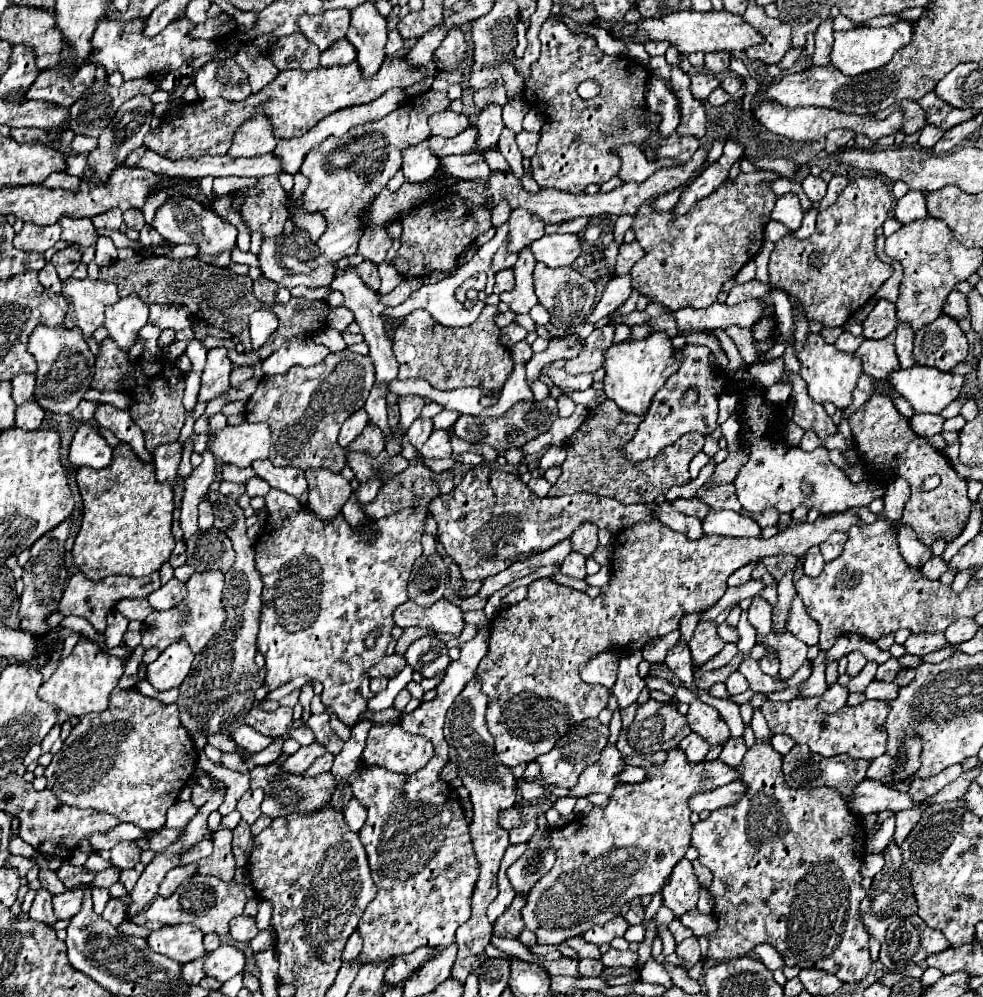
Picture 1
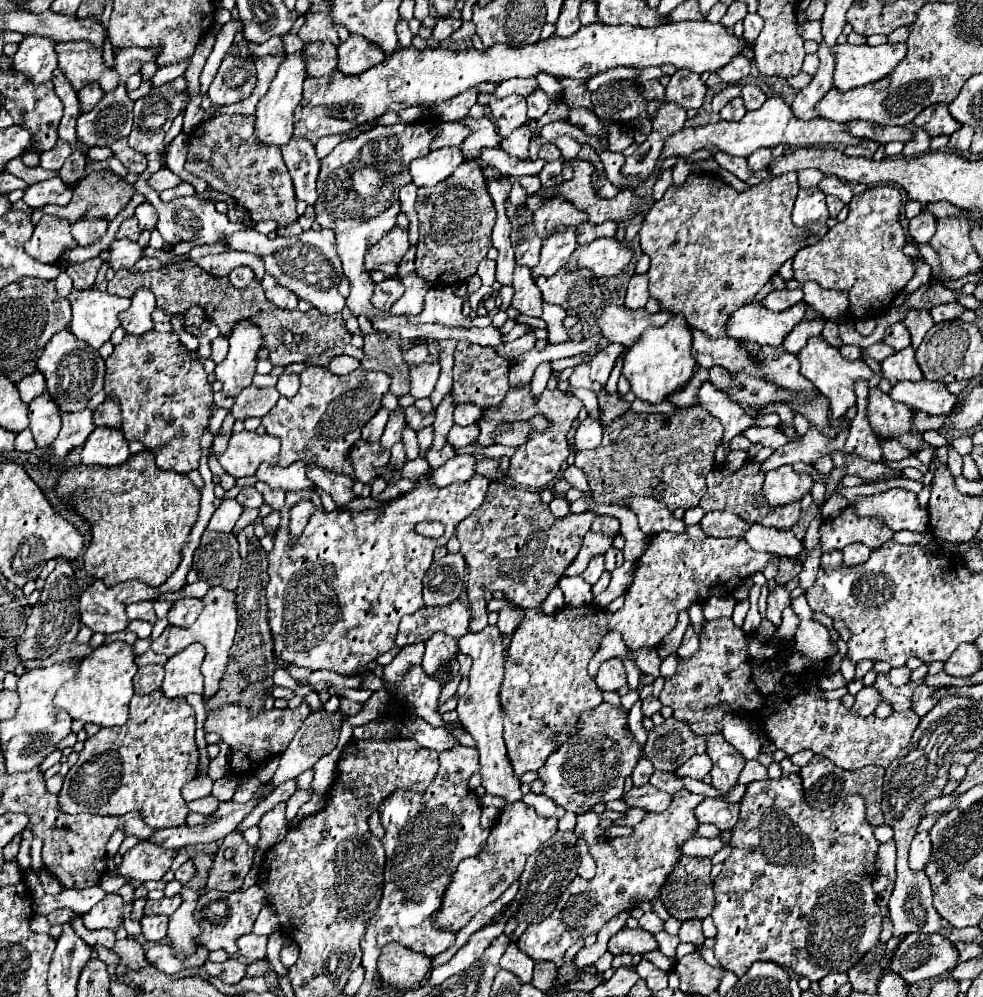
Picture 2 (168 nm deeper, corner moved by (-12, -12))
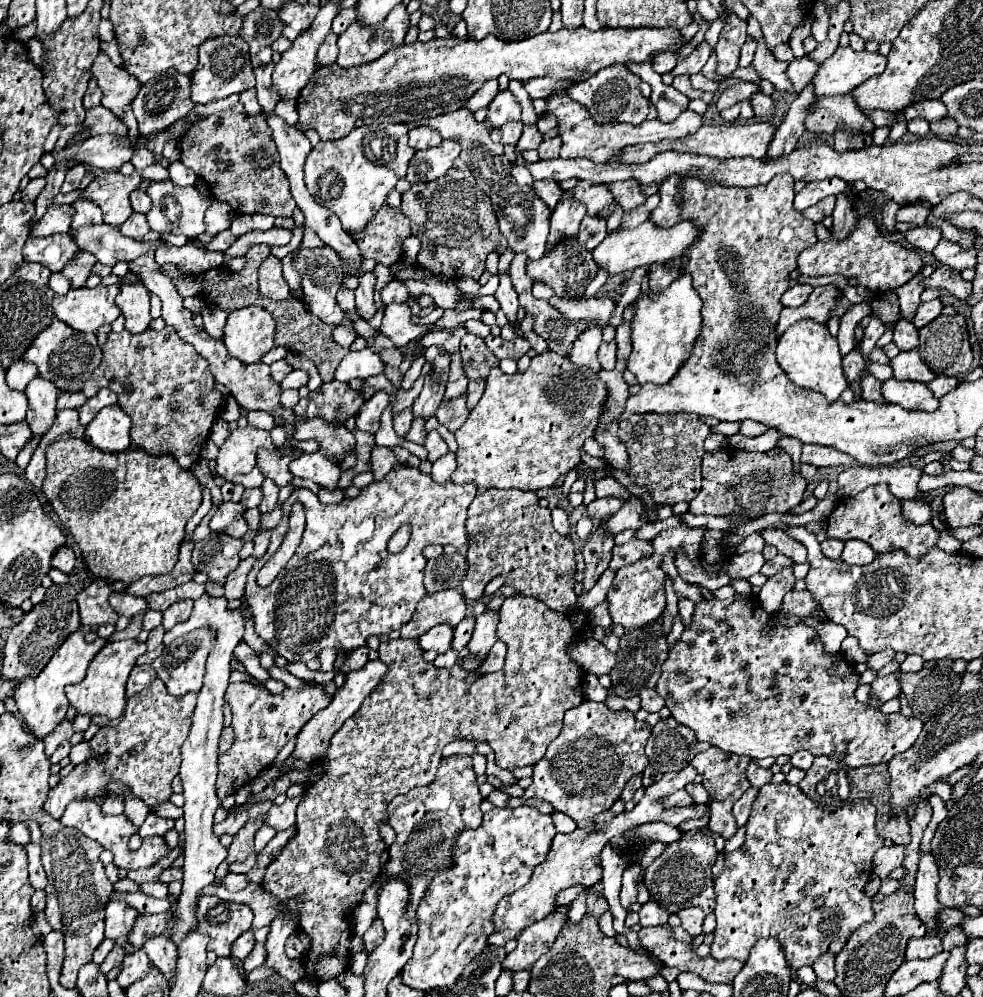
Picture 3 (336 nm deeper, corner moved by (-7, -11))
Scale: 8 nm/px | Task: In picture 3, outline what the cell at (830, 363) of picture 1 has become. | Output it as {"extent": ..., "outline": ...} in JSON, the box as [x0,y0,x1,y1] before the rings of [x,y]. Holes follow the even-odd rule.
{"extent":[776,321,848,403],"outline":[[[802,321],[792,325],[778,341],[776,357],[780,367],[786,371],[786,375],[800,387],[812,389],[822,393],[828,403],[838,401],[842,391],[848,387],[848,379],[842,371],[842,355],[838,351],[836,339],[830,337],[828,327],[824,323],[816,321]]]}

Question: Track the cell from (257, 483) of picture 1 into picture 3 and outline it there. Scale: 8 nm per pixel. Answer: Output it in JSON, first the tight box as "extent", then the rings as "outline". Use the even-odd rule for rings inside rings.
{"extent":[258,479,278,513],"outline":[[[266,479],[260,489],[262,489],[262,493],[264,493],[264,499],[262,499],[262,503],[258,505],[258,509],[260,509],[260,513],[270,513],[270,511],[276,509],[276,505],[278,505],[278,487],[276,487],[270,479]]]}

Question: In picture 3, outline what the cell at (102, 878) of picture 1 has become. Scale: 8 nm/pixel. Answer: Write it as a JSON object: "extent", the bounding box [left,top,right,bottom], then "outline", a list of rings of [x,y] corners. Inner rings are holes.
{"extent":[104,901,138,941],"outline":[[[110,901],[106,907],[106,917],[104,917],[104,925],[106,925],[106,937],[118,941],[124,939],[128,935],[128,931],[132,929],[132,923],[138,915],[138,911],[126,903],[120,901]]]}

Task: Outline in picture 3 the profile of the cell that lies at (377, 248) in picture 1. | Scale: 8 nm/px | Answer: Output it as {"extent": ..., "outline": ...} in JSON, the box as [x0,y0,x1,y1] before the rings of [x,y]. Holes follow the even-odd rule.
{"extent":[356,205,410,267],"outline":[[[384,205],[372,223],[358,235],[356,243],[364,259],[374,259],[390,267],[402,259],[402,241],[410,235],[410,219],[388,205]]]}

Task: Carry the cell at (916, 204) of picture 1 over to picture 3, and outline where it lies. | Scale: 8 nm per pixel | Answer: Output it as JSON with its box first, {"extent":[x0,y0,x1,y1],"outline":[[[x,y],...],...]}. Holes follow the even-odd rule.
{"extent":[906,225,942,251],"outline":[[[924,225],[924,227],[912,227],[910,231],[906,231],[906,239],[912,247],[916,247],[920,251],[932,251],[938,245],[938,241],[942,239],[942,235],[940,235],[938,227]]]}

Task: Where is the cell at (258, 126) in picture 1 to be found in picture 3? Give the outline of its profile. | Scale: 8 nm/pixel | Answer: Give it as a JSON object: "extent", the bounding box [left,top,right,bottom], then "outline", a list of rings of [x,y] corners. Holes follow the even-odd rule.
{"extent":[272,5,340,101],"outline":[[[326,5],[320,9],[318,17],[314,19],[312,27],[308,31],[304,31],[304,35],[298,35],[298,39],[292,43],[292,47],[288,51],[282,53],[282,59],[280,63],[276,65],[274,69],[274,75],[272,75],[272,89],[280,95],[280,101],[290,101],[290,99],[298,99],[300,91],[308,85],[308,81],[312,79],[314,71],[316,71],[316,51],[320,47],[320,43],[324,41],[324,37],[330,33],[330,23],[334,19],[334,15],[338,13],[340,9],[336,5]]]}

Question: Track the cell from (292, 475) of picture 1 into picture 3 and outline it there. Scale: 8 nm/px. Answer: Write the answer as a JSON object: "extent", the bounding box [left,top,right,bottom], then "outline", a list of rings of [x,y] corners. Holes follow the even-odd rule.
{"extent":[258,449,294,487],"outline":[[[264,449],[258,451],[258,469],[262,471],[262,475],[272,479],[278,487],[288,485],[294,479],[294,475],[288,469],[290,461],[292,461],[292,455],[280,457],[278,451],[264,451]]]}

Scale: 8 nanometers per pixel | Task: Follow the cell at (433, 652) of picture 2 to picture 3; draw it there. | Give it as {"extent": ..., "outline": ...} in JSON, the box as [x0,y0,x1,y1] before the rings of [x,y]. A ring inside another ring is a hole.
{"extent":[418,625,454,653],"outline":[[[436,625],[436,627],[432,627],[432,631],[424,633],[418,639],[418,645],[422,649],[432,649],[436,653],[446,653],[452,647],[452,637],[454,637],[454,629],[450,629],[448,625]]]}

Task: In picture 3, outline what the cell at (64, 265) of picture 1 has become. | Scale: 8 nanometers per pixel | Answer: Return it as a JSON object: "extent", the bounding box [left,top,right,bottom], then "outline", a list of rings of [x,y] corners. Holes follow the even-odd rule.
{"extent":[62,251,96,287],"outline":[[[80,251],[76,253],[76,257],[62,269],[62,275],[70,281],[70,285],[76,287],[84,287],[88,275],[92,273],[92,267],[96,263],[96,257],[88,251]]]}

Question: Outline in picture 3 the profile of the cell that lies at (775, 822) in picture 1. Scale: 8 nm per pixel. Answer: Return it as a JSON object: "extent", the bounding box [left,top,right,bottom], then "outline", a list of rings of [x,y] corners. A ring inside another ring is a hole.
{"extent":[710,781,882,971],"outline":[[[788,781],[760,787],[746,823],[744,845],[726,855],[724,869],[714,881],[714,915],[718,925],[714,929],[710,955],[716,961],[738,959],[746,963],[754,943],[768,937],[780,943],[786,961],[794,971],[812,965],[822,953],[838,955],[850,935],[874,919],[872,897],[864,893],[868,875],[872,875],[872,857],[882,847],[882,837],[876,833],[874,821],[876,807],[866,799],[854,799],[842,809],[826,813],[818,809],[798,785],[790,785]],[[818,899],[824,899],[824,905],[816,907]]]}

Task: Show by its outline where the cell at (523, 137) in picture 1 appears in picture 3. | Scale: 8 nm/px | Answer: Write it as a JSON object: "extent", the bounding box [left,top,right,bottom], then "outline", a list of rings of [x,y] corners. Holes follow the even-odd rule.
{"extent":[538,137,562,159],"outline":[[[552,137],[552,139],[544,139],[538,147],[538,153],[540,153],[540,159],[556,159],[558,153],[560,153],[560,147],[562,147],[562,141],[558,137]]]}

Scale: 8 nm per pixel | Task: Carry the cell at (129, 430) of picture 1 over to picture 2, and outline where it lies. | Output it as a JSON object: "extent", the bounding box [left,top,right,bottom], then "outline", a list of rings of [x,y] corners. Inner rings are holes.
{"extent":[93,398,121,428],"outline":[[[105,398],[105,402],[93,410],[93,424],[121,428],[121,408],[117,408],[117,400]]]}

